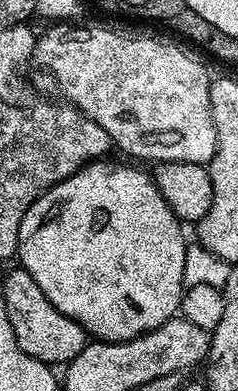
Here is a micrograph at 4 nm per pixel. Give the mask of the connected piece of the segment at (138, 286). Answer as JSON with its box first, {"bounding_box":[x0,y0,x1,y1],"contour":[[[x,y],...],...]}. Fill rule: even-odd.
{"bounding_box":[16,161,186,342],"contour":[[[108,161],[89,162],[80,170],[74,171],[66,180],[54,184],[49,190],[36,197],[34,204],[30,204],[26,216],[22,216],[22,224],[18,228],[16,258],[19,259],[22,269],[30,272],[34,284],[38,284],[38,288],[42,288],[42,292],[46,292],[46,300],[50,300],[50,304],[54,304],[54,308],[58,308],[58,312],[62,312],[62,316],[77,322],[84,329],[85,334],[102,342],[128,342],[131,338],[137,338],[140,334],[150,332],[177,317],[186,289],[183,278],[186,239],[184,240],[184,234],[180,231],[182,229],[180,219],[174,216],[174,212],[170,208],[170,204],[166,204],[162,192],[158,192],[155,177],[149,171],[147,174],[146,171],[139,170],[139,168],[144,169],[139,165],[123,166],[120,162]]]}

